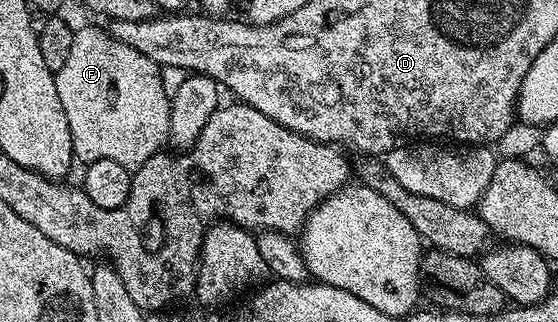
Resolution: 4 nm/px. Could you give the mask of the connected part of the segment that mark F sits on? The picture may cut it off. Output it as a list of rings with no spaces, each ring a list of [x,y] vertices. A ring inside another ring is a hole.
[[[77,28],[73,33],[71,54],[63,70],[56,74],[59,99],[63,102],[63,114],[67,114],[67,126],[71,126],[73,155],[82,165],[99,158],[111,158],[119,166],[136,170],[147,158],[166,147],[169,139],[169,101],[167,88],[161,81],[162,69],[147,54],[141,54],[131,46],[119,42],[102,28]]]

